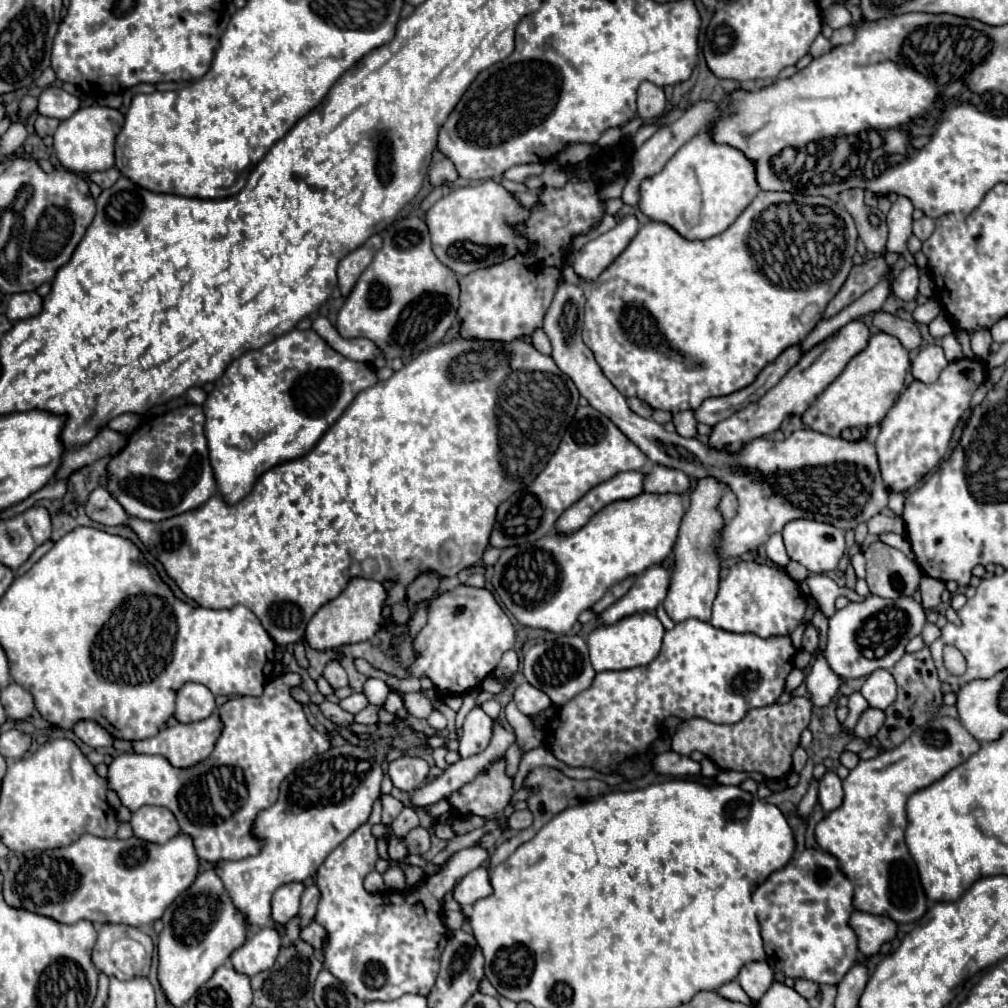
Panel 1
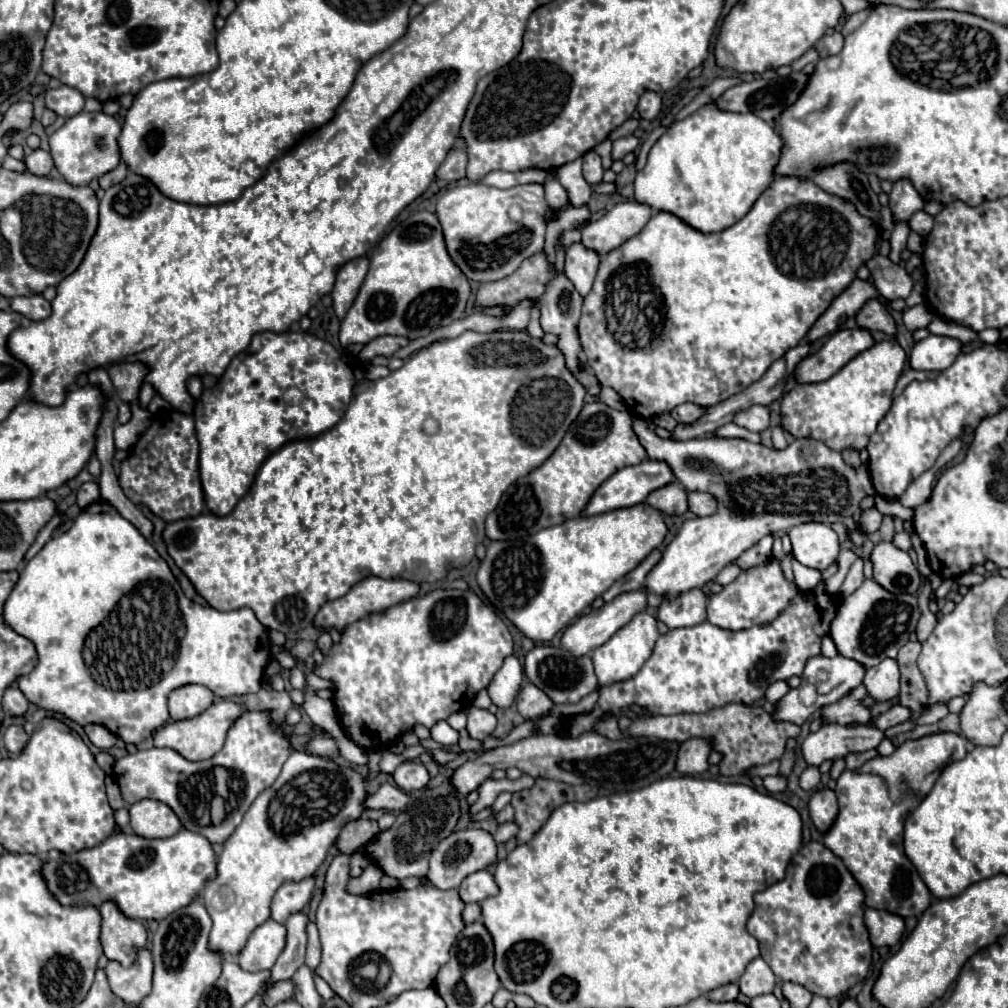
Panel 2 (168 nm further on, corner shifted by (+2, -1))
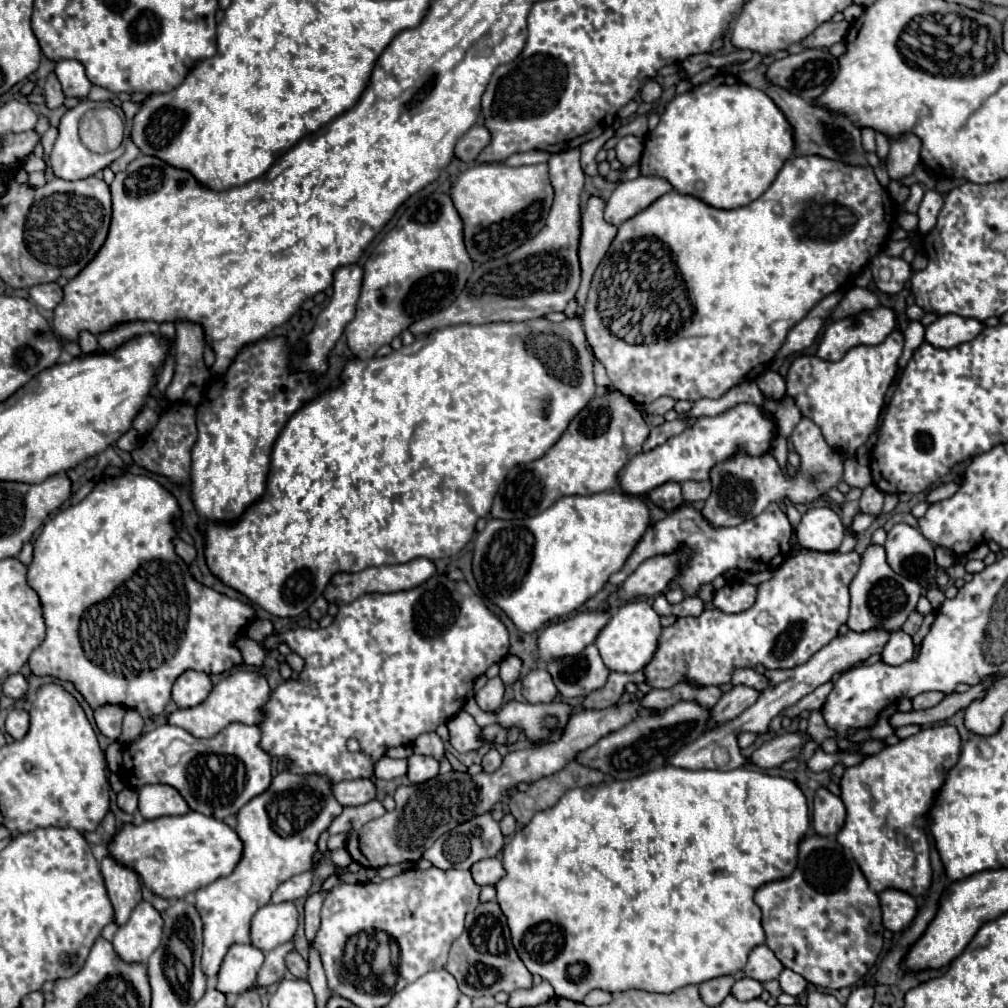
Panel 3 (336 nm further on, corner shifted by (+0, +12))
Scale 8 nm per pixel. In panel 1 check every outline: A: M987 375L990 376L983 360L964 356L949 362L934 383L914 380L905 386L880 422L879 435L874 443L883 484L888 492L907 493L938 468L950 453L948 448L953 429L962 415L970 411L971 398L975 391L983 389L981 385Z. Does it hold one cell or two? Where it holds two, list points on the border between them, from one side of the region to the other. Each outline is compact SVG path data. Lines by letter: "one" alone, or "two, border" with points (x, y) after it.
A: one

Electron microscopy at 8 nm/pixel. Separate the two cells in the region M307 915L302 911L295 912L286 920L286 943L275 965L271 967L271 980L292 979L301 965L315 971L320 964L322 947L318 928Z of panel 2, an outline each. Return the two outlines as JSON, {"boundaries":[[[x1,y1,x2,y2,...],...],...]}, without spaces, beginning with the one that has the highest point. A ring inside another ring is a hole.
{"boundaries":[[[295,912,285,922,286,943,283,952,271,967,270,979,292,979,295,971,305,963,306,946,308,943,307,928,310,923,308,914]],[[313,922,309,923,307,928,308,943,306,946,305,963,311,971,315,971,322,955,322,947,320,943,320,936,318,934,317,925]]]}

